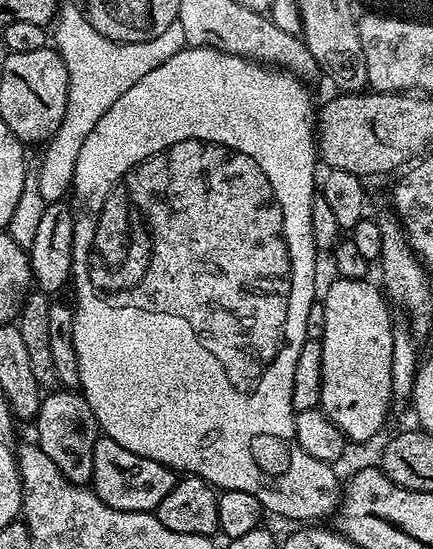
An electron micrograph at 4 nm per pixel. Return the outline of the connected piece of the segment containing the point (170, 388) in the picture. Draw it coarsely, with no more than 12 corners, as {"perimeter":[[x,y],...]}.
{"perimeter":[[214,48],[79,149],[79,391],[266,513],[291,406],[315,104]]}

